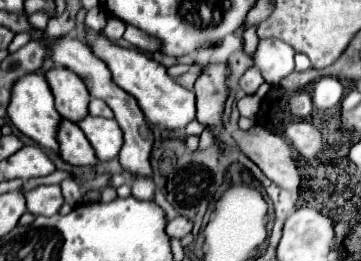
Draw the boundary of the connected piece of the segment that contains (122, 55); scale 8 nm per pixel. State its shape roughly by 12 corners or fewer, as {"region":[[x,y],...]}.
{"region":[[86,26],[114,84],[168,130],[196,118],[194,92],[160,62]]}

